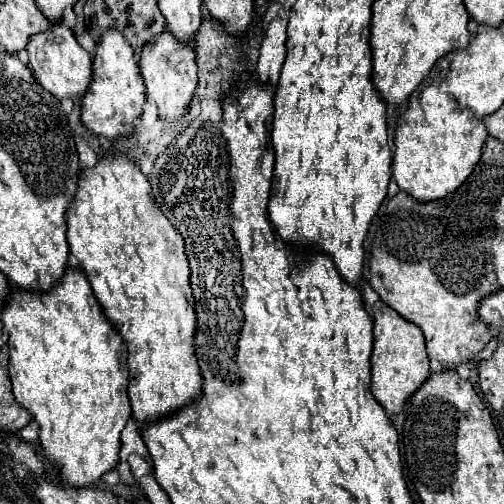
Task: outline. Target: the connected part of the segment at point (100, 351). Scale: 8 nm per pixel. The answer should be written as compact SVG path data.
M67 267L61 283L49 293L31 293L13 287L11 297L1 313L3 325L9 331L9 377L17 403L27 409L39 423L39 443L43 455L59 467L61 483L69 487L91 487L107 471L119 465L121 431L131 417L127 397L127 367L125 347L103 315L93 289L81 271Z

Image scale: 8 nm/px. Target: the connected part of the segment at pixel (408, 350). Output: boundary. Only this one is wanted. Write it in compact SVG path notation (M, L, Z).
M383 301L371 307L373 315L373 353L371 353L371 391L389 415L401 413L409 399L429 377L429 359L425 353L425 339L415 323L403 319Z

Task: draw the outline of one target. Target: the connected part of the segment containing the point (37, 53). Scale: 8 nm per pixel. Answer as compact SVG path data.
M55 23L47 33L37 33L37 37L31 37L27 43L27 53L29 53L29 69L33 77L49 89L59 101L63 99L81 99L85 97L89 85L91 85L91 57L89 53L77 43L75 35L71 29L67 29L61 23Z

